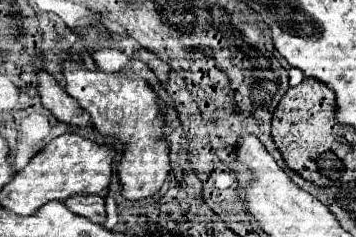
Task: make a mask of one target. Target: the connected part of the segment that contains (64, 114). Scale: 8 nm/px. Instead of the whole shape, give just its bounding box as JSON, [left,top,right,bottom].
[38,72,90,128]

